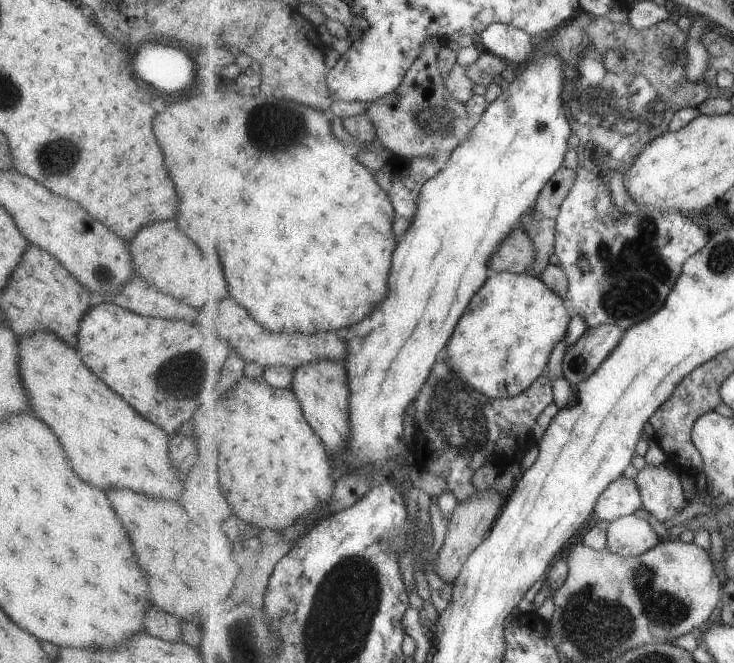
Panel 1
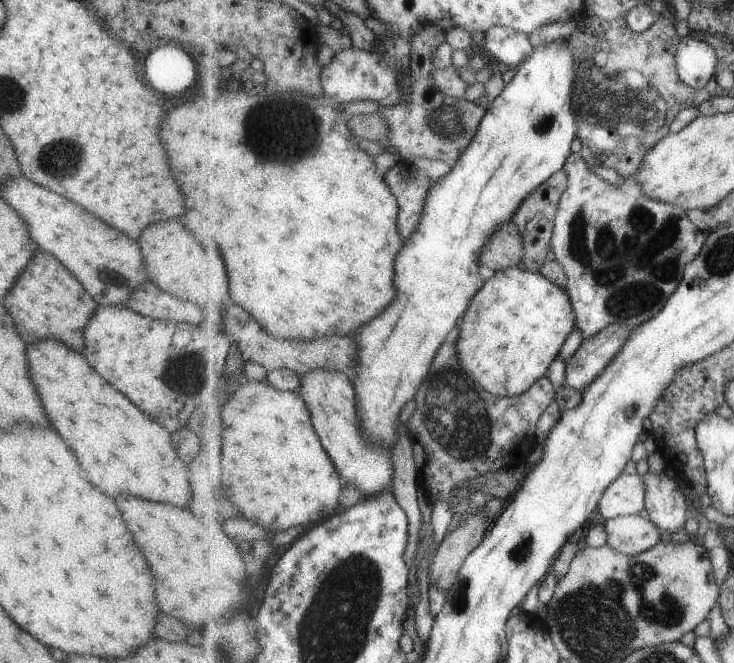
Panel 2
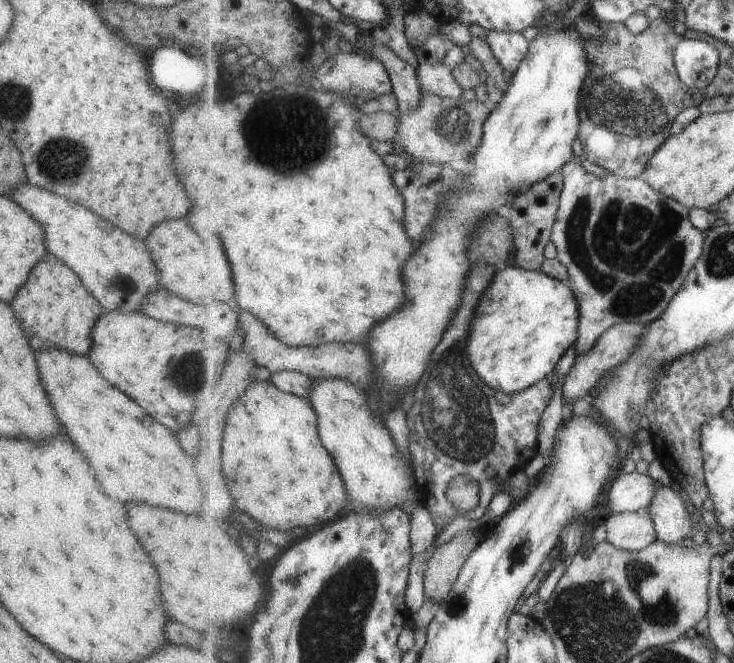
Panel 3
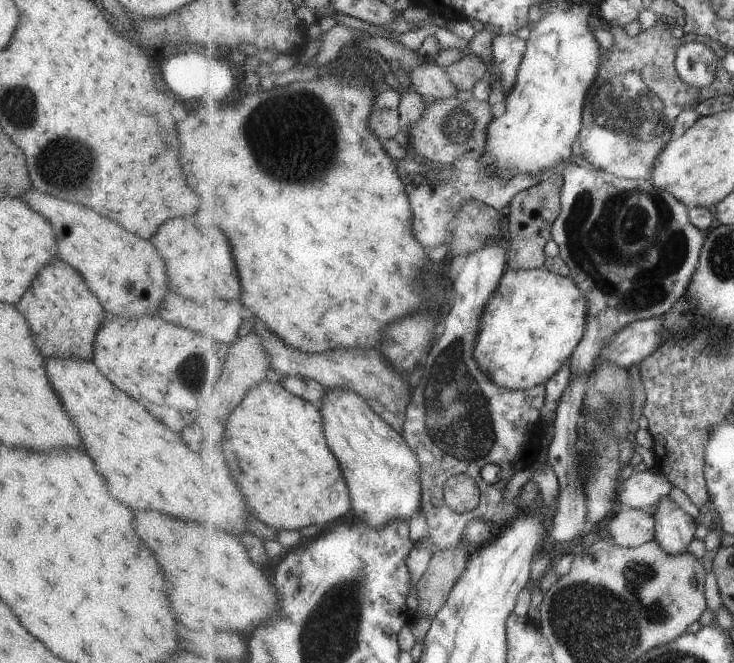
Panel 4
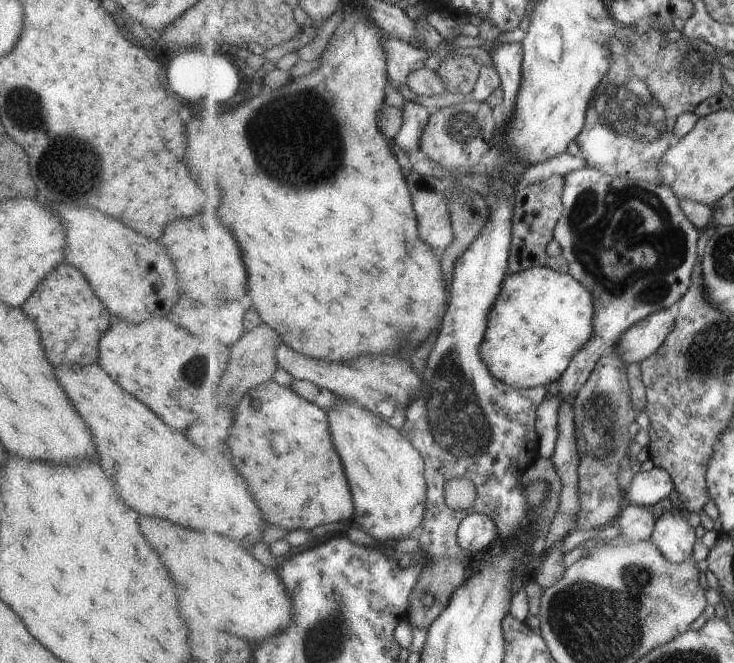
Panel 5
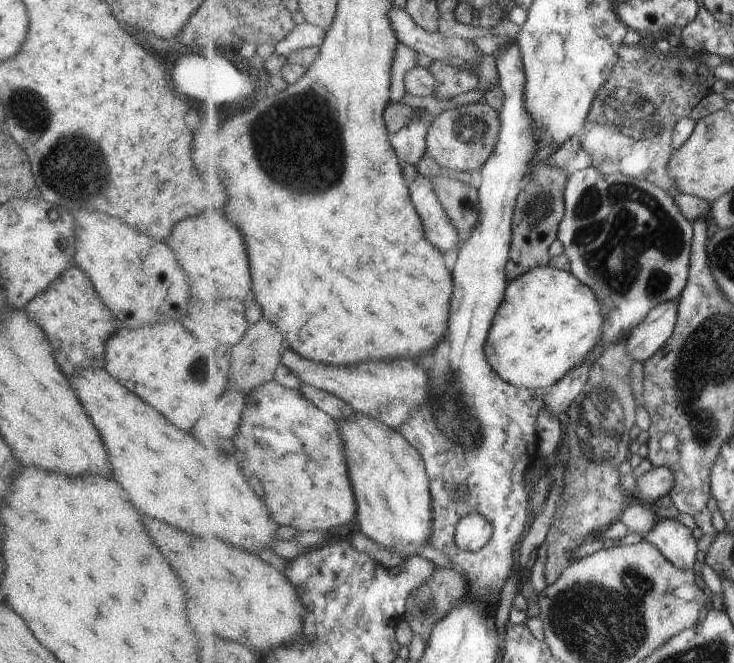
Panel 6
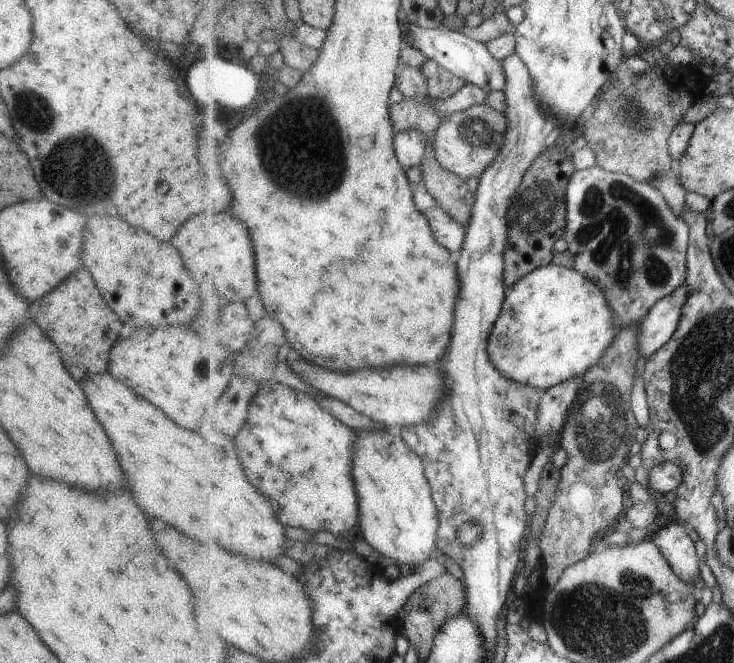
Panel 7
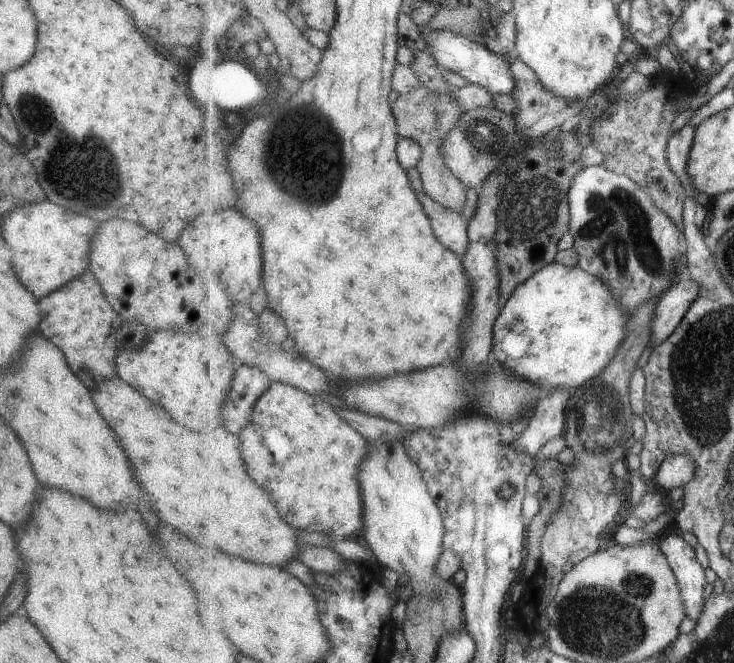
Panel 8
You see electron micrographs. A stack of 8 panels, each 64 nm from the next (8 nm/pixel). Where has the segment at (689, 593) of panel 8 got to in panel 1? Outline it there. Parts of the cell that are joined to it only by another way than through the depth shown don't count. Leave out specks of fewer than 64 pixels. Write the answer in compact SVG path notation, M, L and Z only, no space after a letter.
M646 465L635 478L643 496L644 509L658 522L673 520L688 504L679 476L669 466Z

